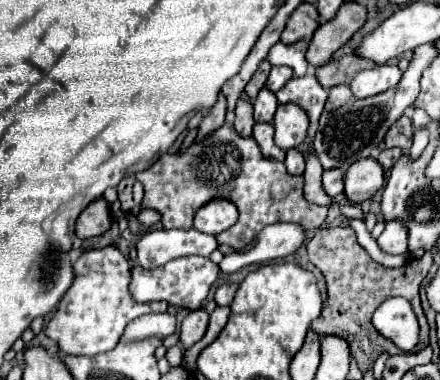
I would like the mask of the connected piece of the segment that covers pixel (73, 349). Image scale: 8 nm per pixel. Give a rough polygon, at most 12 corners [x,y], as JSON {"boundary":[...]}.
{"boundary":[[115,246],[73,264],[75,282],[45,334],[65,354],[117,346],[165,302],[135,302]]}

